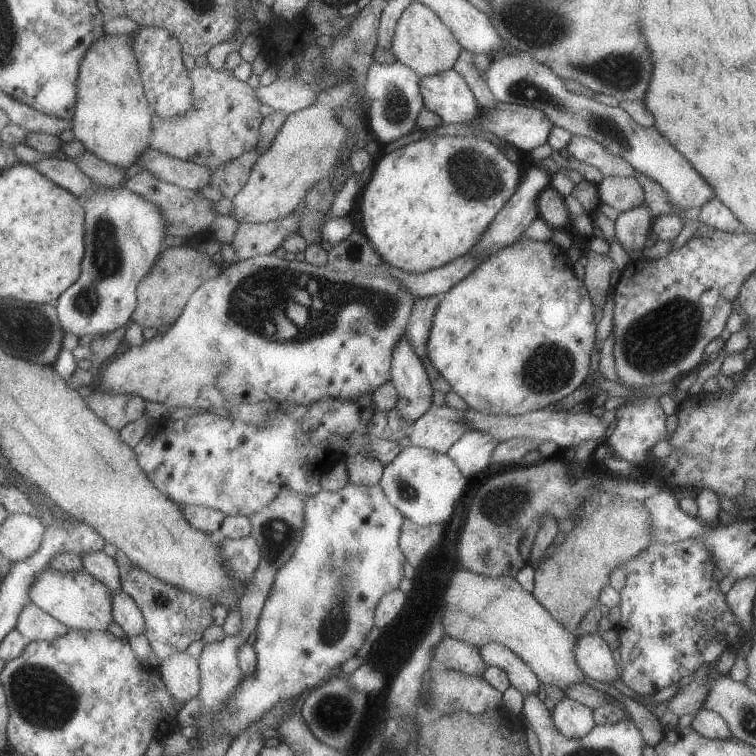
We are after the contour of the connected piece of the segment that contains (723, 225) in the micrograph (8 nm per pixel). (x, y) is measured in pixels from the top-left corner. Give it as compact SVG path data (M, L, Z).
M713 196L711 200L707 200L695 213L697 221L706 225L711 229L717 229L721 232L731 234L741 234L746 230L737 222L737 217L733 216L729 209L721 204L721 201Z

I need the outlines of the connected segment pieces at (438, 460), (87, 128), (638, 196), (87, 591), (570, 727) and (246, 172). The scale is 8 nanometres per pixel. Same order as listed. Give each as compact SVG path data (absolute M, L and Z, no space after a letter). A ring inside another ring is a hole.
M411 445L402 448L393 460L384 466L378 485L404 518L424 527L429 524L442 525L451 518L455 502L465 490L465 477L446 453Z
M107 32L81 62L80 94L77 101L76 115L72 119L72 131L75 139L85 144L91 154L99 156L101 160L127 170L141 160L141 156L151 148L153 134L153 119L155 118L152 106L146 96L144 80L141 78L140 64L137 62L137 53L133 48L131 35Z
M608 176L596 184L600 203L619 213L644 204L644 192L636 177Z
M54 567L39 572L37 580L31 586L31 600L45 612L63 622L70 630L95 630L105 632L113 624L113 591L87 570L63 572Z
M567 697L555 704L551 716L557 732L568 739L585 736L596 725L588 706Z
M255 149L253 152L245 153L235 161L221 165L213 172L211 185L218 188L223 196L234 199L248 183L253 167L257 164L259 157L257 149Z

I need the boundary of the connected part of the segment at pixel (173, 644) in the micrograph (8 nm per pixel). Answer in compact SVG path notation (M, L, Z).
M119 549L115 557L121 571L122 590L133 596L143 611L147 625L145 636L159 662L167 660L175 652L187 650L195 640L203 640L205 631L210 626L224 626L230 610L223 602L215 603L213 600L195 596L191 592L175 588L173 584L163 582L161 578L139 568L123 550Z

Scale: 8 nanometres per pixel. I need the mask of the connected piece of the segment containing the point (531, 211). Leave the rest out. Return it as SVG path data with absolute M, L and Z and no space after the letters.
M533 163L530 168L523 172L521 178L523 180L521 179L521 182L517 185L517 190L515 190L513 196L510 196L509 200L503 205L503 208L499 209L499 212L493 217L489 226L485 228L485 232L481 232L479 240L473 244L471 250L466 254L485 259L523 238L527 226L538 216L537 197L543 188L550 186L550 177L545 170L542 170L542 168Z

